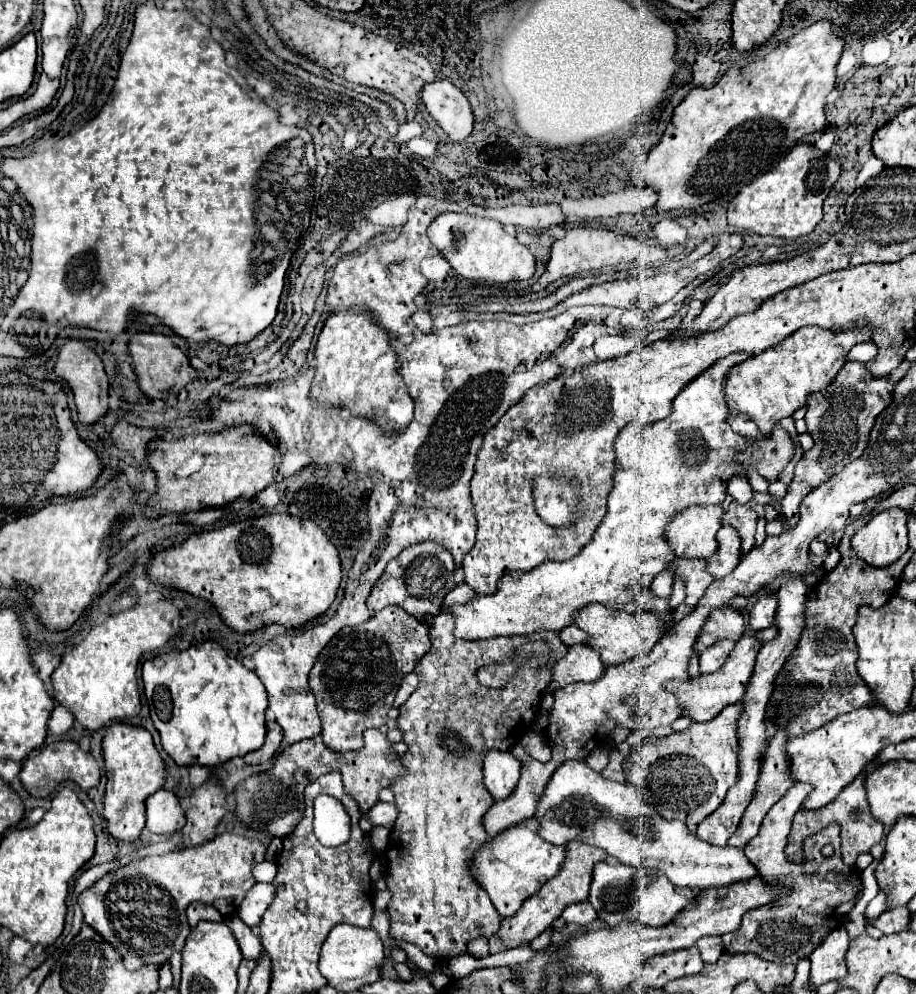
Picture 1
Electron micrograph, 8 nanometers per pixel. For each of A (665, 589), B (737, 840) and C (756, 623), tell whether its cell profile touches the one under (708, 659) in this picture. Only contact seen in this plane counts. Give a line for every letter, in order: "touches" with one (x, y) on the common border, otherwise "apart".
A: apart
B: apart
C: apart

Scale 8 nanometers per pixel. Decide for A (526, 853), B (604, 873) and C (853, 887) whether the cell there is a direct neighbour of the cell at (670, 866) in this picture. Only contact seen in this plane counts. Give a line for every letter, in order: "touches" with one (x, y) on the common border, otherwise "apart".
A: touches (543, 838)
B: touches (661, 873)
C: touches (750, 861)

